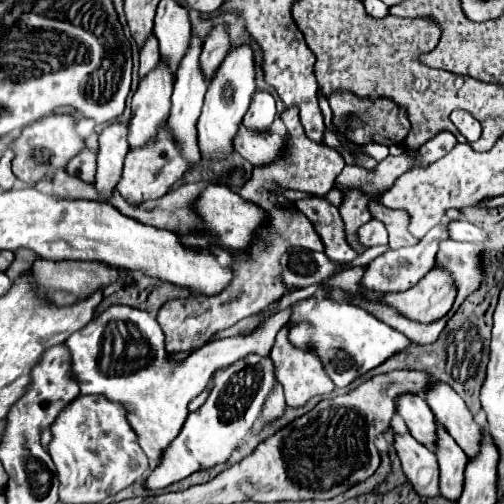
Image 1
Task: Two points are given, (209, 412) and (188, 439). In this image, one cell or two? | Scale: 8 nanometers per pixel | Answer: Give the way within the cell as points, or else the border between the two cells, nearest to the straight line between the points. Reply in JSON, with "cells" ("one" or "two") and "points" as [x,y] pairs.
{"cells":"one","points":[[197,427]]}

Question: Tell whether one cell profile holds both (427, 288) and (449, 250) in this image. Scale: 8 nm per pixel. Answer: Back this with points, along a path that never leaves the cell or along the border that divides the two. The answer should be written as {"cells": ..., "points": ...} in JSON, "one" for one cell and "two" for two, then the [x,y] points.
{"cells":"two","points":[[436,265],[439,268],[441,268],[441,270],[447,271],[447,274],[450,274],[451,278],[454,280],[455,301],[451,308],[452,312]]}

